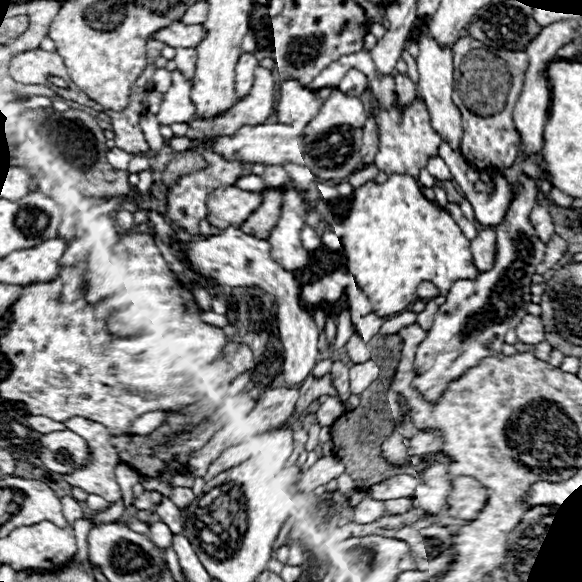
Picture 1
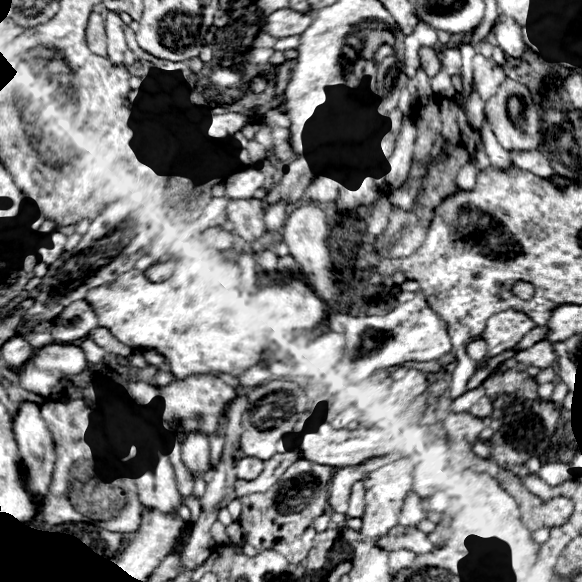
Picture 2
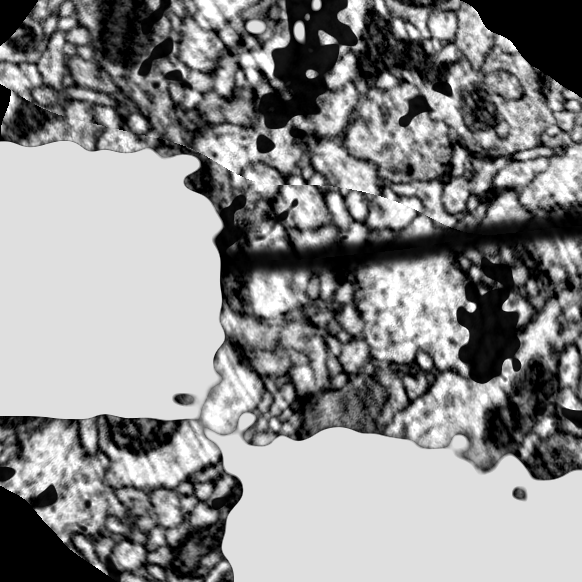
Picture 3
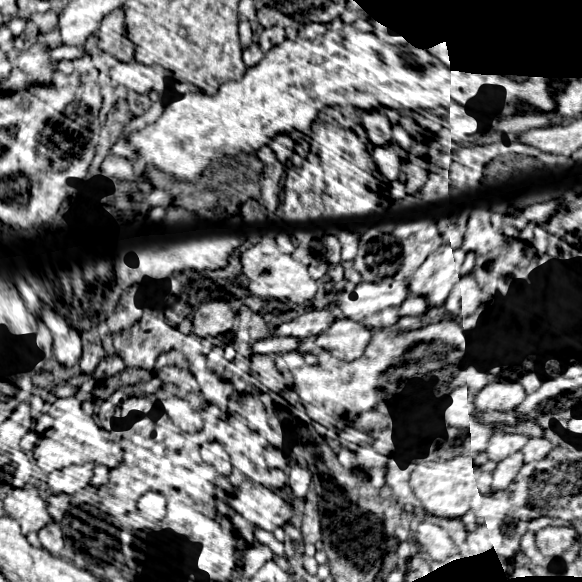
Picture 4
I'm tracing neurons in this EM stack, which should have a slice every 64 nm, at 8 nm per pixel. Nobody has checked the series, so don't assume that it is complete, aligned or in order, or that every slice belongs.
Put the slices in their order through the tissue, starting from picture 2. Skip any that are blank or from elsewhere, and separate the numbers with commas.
2, 1, 3, 4

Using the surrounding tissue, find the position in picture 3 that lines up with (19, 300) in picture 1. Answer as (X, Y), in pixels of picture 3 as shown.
(42, 126)

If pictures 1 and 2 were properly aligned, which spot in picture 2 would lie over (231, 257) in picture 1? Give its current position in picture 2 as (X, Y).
(383, 345)

